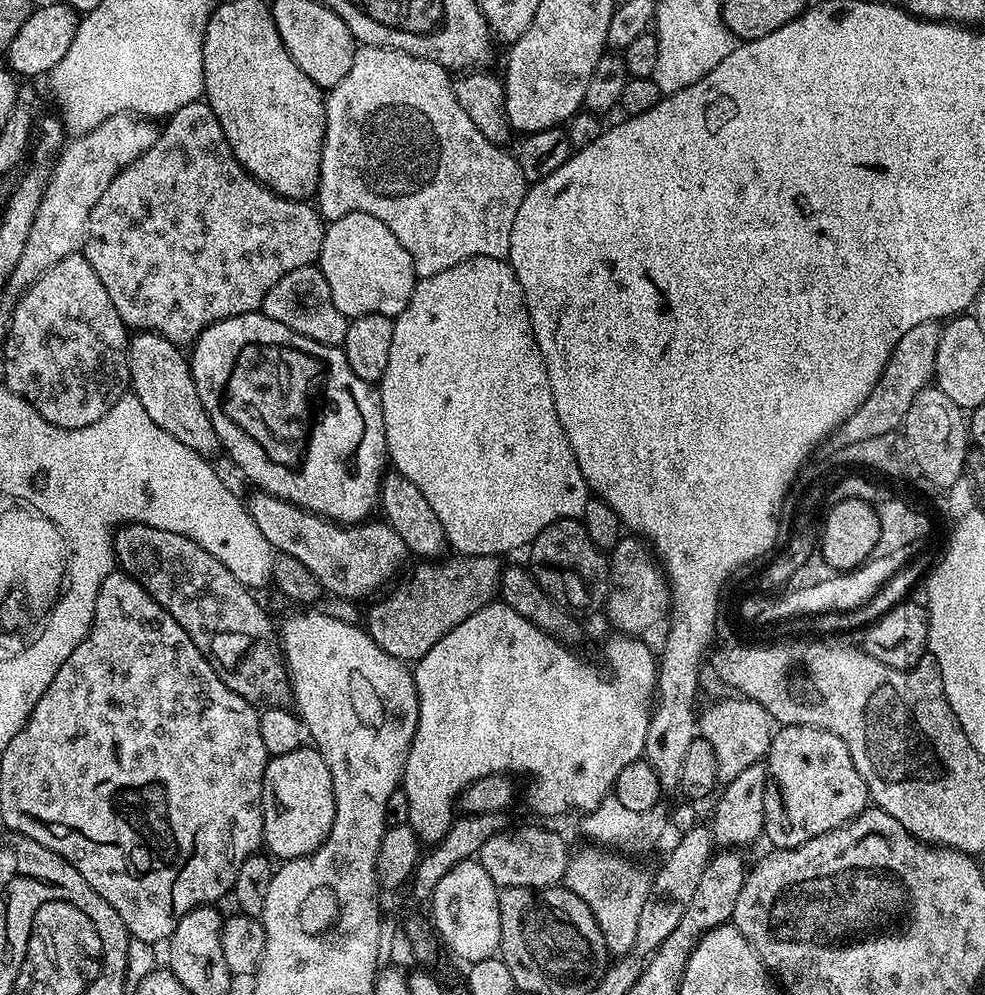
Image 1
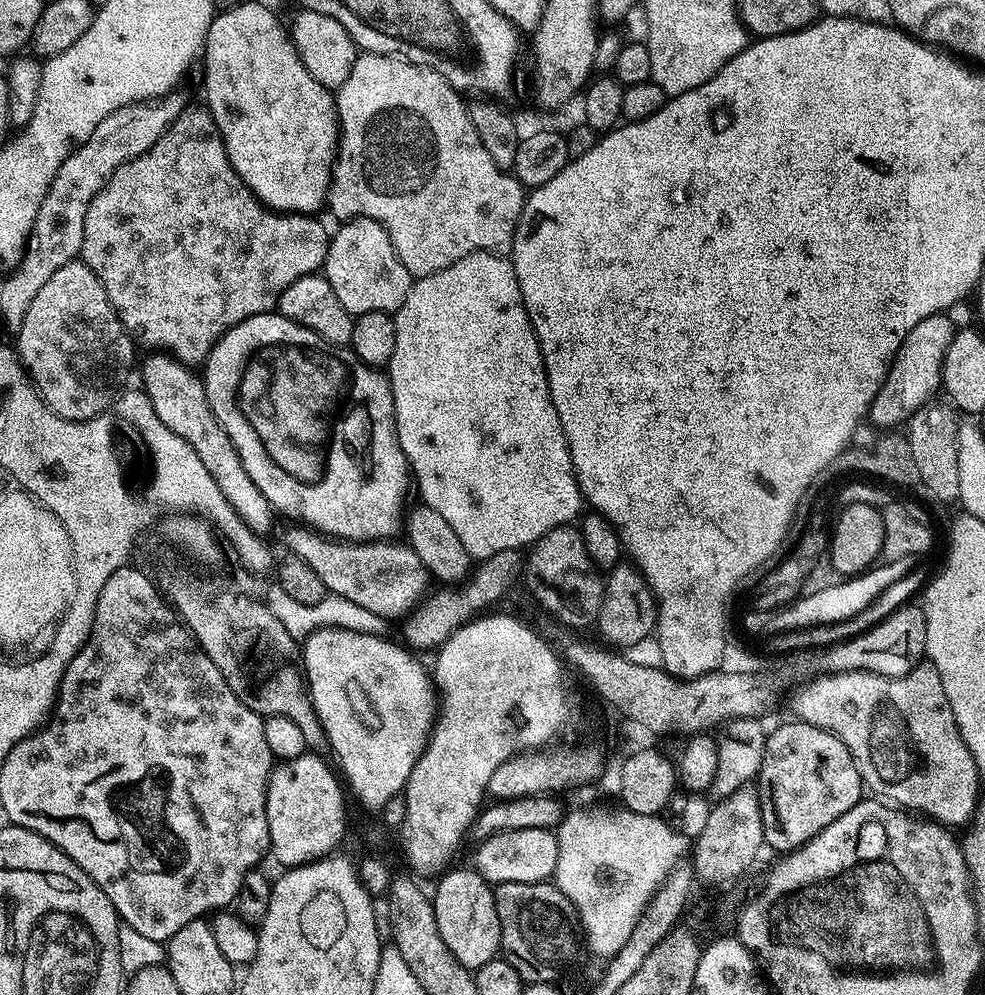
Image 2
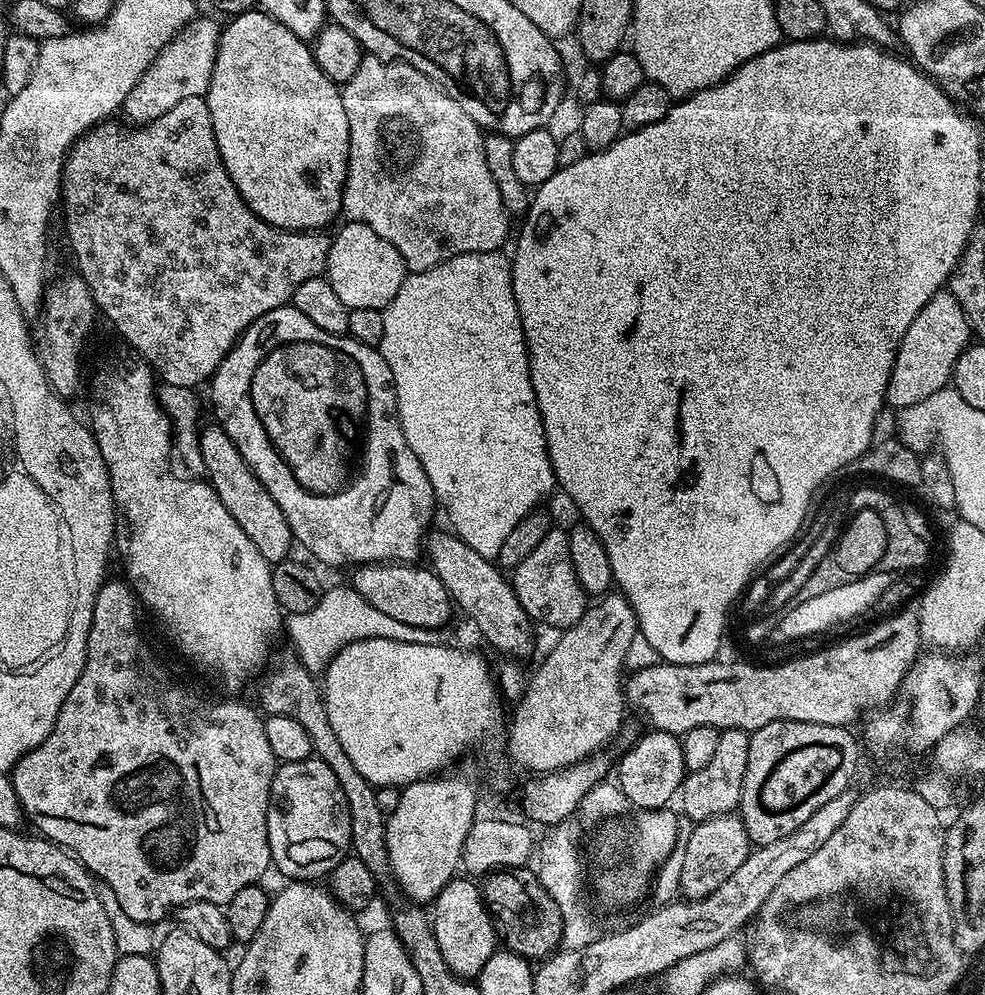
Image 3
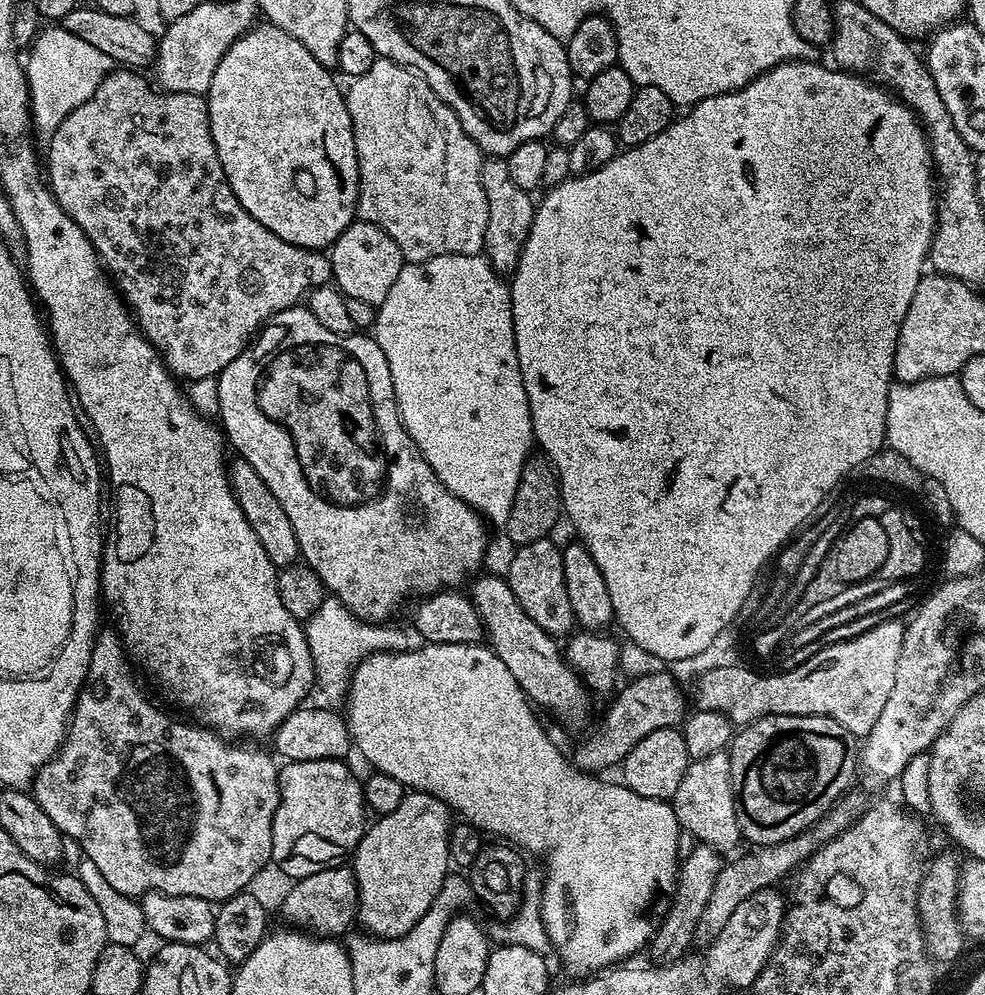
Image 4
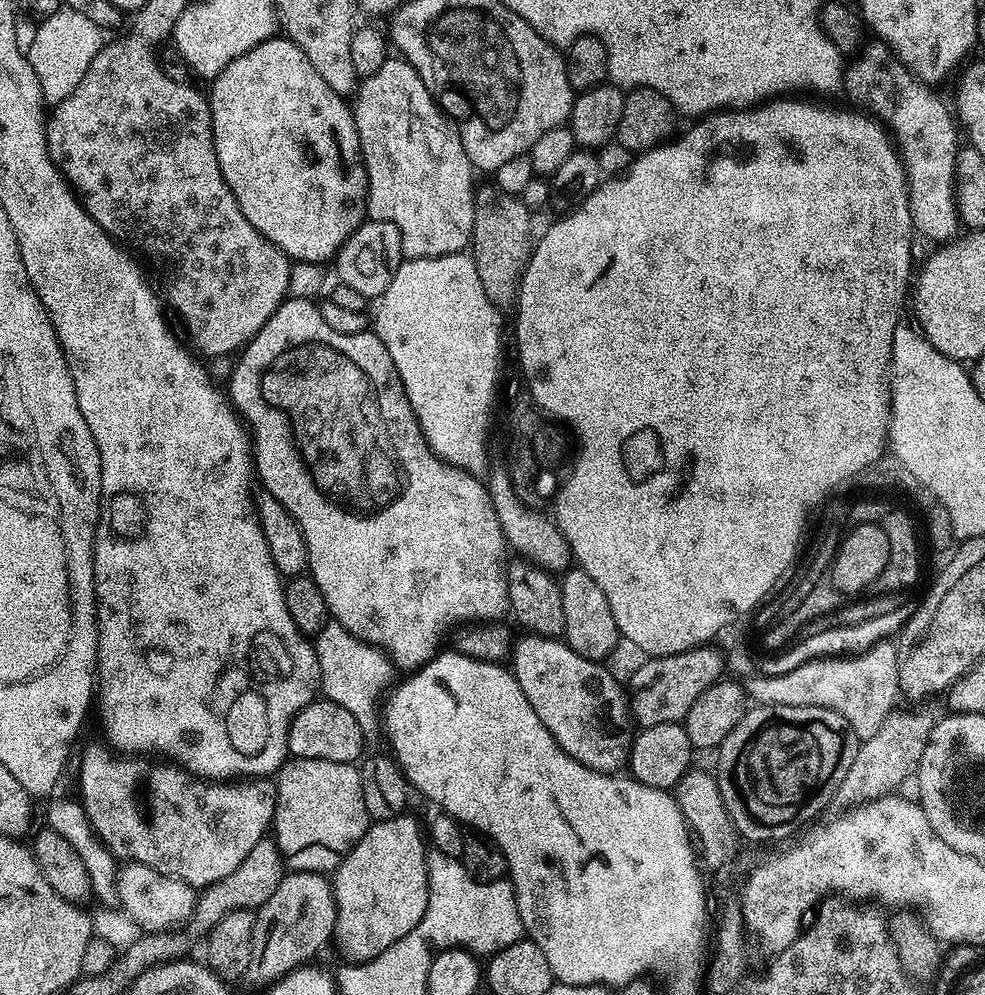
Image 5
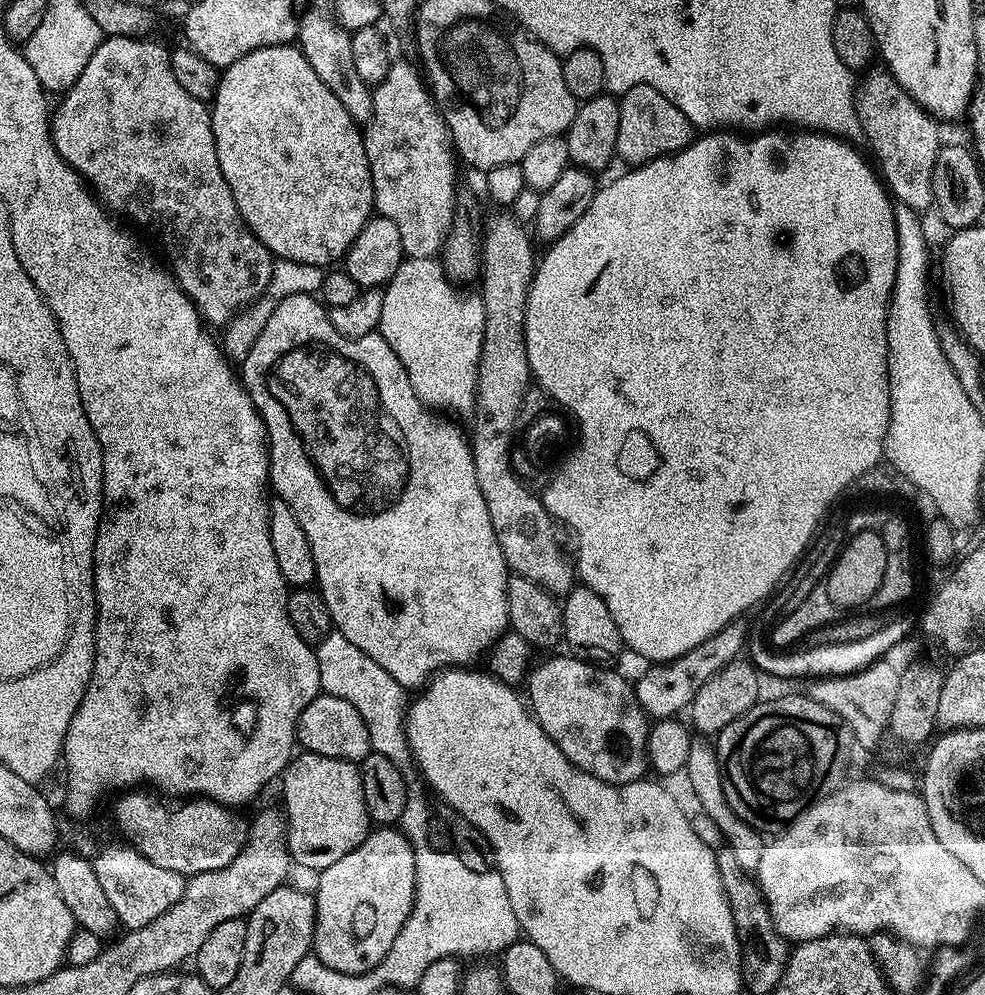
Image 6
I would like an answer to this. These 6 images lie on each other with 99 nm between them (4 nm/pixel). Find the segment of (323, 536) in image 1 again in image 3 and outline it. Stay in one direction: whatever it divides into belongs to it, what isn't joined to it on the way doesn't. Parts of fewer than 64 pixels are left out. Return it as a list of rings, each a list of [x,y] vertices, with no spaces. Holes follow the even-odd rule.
[[[393,562],[391,564],[361,564],[350,580],[350,586],[370,606],[382,610],[389,618],[406,622],[406,626],[423,628],[444,628],[454,613],[454,605],[446,586],[437,578],[431,567],[415,568],[412,562]]]

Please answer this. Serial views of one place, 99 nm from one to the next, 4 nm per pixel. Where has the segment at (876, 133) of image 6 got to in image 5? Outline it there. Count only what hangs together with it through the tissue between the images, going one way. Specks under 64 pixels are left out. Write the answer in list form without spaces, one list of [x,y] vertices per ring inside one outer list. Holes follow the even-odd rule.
[[[875,38],[869,39],[847,61],[844,69],[842,92],[853,100],[851,103],[857,109],[875,116],[898,143],[898,151],[908,173],[908,201],[912,206],[913,229],[928,240],[952,242],[957,239],[956,231],[962,228],[956,196],[956,155],[960,153],[962,140],[949,101],[947,104],[936,91],[933,85],[916,79],[893,54],[889,44]]]

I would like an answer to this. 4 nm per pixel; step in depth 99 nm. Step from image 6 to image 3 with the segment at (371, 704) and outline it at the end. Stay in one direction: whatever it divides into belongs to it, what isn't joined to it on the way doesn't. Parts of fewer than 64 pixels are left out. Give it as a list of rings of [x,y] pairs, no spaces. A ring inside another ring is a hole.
[[[351,586],[331,588],[325,591],[324,597],[314,606],[314,610],[306,610],[306,614],[287,613],[286,636],[292,643],[291,651],[297,660],[304,665],[307,672],[322,674],[329,662],[346,646],[359,640],[370,638],[390,638],[398,642],[411,644],[443,644],[446,634],[444,628],[423,628],[422,626],[406,626],[406,622],[398,622],[389,618],[384,611],[377,610],[362,598]]]

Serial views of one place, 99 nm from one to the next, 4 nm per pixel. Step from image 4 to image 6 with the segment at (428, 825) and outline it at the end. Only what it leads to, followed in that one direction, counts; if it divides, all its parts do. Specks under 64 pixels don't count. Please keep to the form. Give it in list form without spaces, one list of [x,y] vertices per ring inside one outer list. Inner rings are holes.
[[[380,826],[369,831],[368,836],[346,858],[338,858],[334,866],[319,869],[320,885],[314,888],[316,897],[316,930],[312,939],[314,955],[330,970],[360,976],[370,971],[394,946],[394,938],[406,926],[412,904],[418,895],[418,853],[403,832],[392,826]]]

